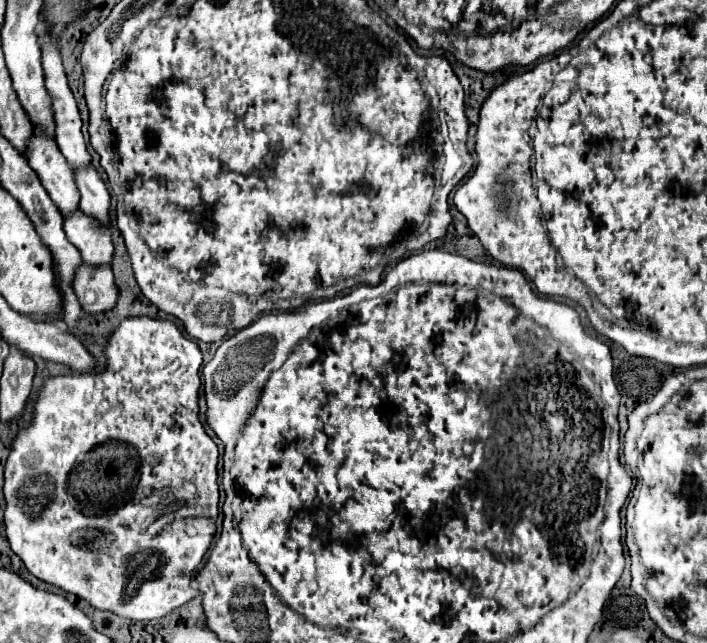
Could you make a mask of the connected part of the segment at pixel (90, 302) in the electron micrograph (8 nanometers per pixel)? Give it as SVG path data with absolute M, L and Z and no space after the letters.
M80 264L80 268L76 268L76 280L72 282L72 288L82 310L88 314L98 314L114 308L118 298L112 268L106 264L104 268Z

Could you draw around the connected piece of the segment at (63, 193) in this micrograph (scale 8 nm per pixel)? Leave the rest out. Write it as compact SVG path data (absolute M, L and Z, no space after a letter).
M32 132L28 138L26 160L62 214L78 208L80 196L74 184L72 168L68 168L68 160L64 160L54 140L48 140L48 136L36 136Z

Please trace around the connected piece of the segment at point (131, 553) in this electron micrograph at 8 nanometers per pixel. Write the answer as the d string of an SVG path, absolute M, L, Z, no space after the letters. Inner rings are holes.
M130 316L124 318L114 332L108 338L108 344L104 348L106 366L104 370L86 372L86 374L64 374L54 376L44 382L44 386L38 392L38 400L32 408L32 422L30 426L18 430L18 434L12 440L12 450L4 464L4 482L6 474L18 474L18 488L4 488L4 524L6 524L6 536L10 542L10 548L14 554L20 556L26 570L40 578L42 582L54 584L66 592L76 594L78 598L88 600L98 610L114 612L122 618L130 620L152 620L162 618L168 612L172 612L178 606L188 604L194 600L200 592L192 588L194 570L202 562L206 550L210 548L210 542L216 534L216 518L219 513L219 486L216 484L216 464L218 464L218 446L216 442L206 434L202 422L200 422L200 406L198 406L198 390L200 390L200 368L202 368L202 352L196 342L182 336L182 332L176 328L170 320L156 320L150 316ZM50 488L56 488L56 492L62 492L62 488L68 490L68 500L72 502L50 502ZM160 504L184 504L179 508L160 508ZM120 508L120 520L114 522L112 516L102 516L108 512L116 512ZM92 528L92 546L84 542L86 530Z

